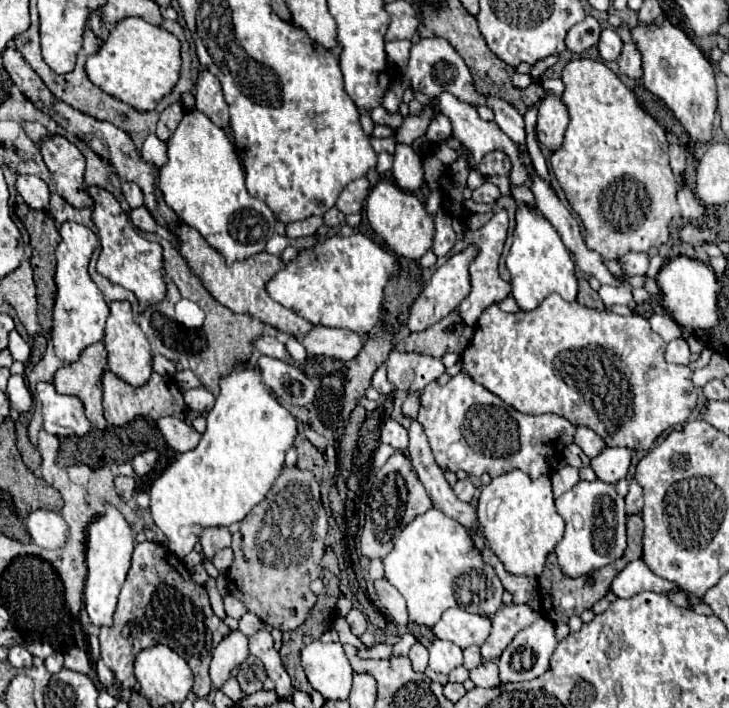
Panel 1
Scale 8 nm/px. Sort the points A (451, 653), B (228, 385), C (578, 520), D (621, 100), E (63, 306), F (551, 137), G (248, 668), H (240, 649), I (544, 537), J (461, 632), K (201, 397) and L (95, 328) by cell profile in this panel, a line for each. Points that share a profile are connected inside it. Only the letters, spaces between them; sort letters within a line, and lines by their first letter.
A
B
C
D
E L
F
G
H
I
J
K

